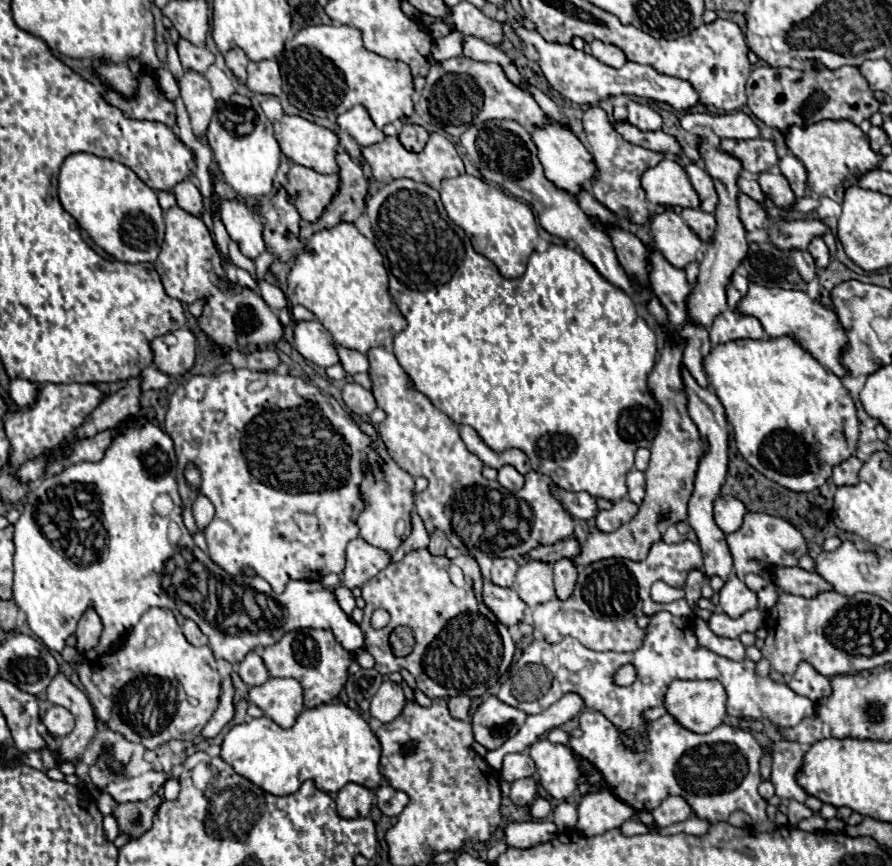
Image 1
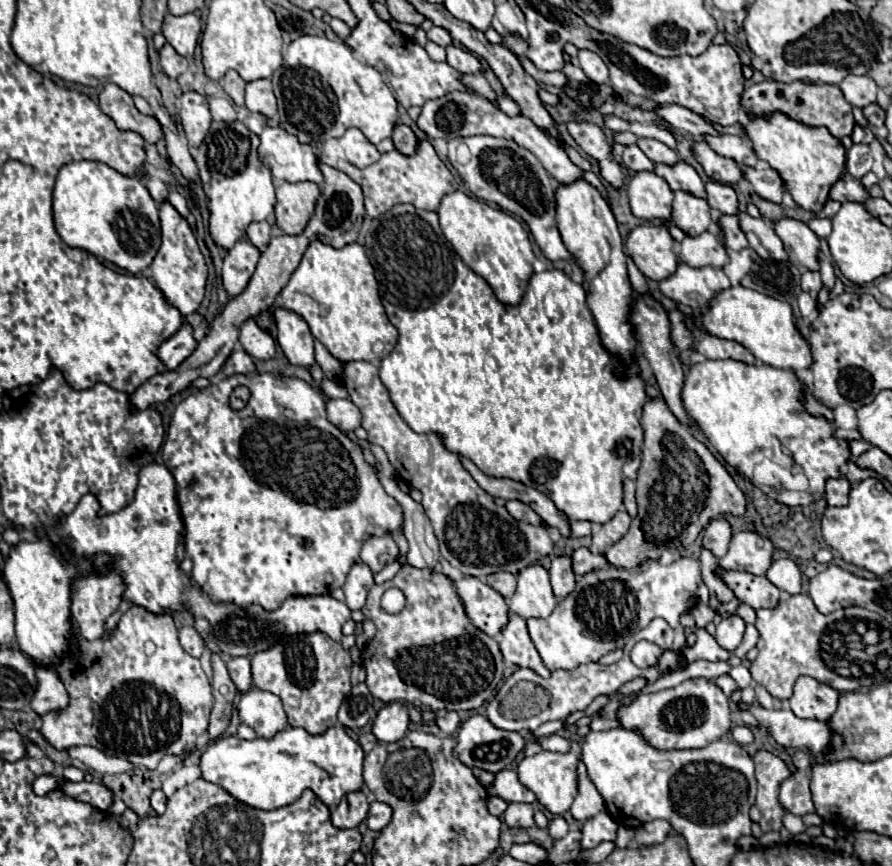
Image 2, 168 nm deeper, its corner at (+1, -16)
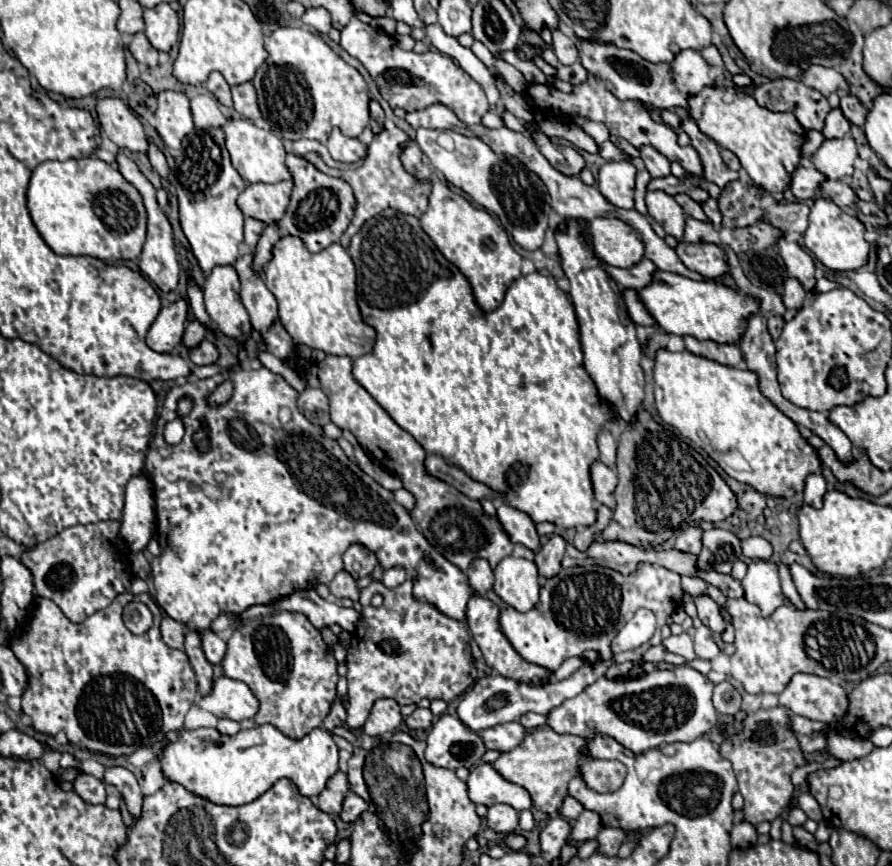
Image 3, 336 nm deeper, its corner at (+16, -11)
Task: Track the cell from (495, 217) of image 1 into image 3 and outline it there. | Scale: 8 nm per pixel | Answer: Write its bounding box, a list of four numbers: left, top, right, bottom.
[402,141,522,311]

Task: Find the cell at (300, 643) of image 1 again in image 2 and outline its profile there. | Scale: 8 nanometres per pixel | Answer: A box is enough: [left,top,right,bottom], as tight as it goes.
[251,632,351,734]

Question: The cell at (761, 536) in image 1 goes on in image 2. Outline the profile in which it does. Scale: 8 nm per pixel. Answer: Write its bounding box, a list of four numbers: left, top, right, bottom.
[719,532,773,576]

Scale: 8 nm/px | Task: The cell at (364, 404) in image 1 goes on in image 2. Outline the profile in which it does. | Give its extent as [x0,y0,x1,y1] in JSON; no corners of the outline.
[327,400,361,432]

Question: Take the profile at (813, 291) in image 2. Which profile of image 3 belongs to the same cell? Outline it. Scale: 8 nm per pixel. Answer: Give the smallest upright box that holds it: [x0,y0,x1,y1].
[782,277,806,309]

